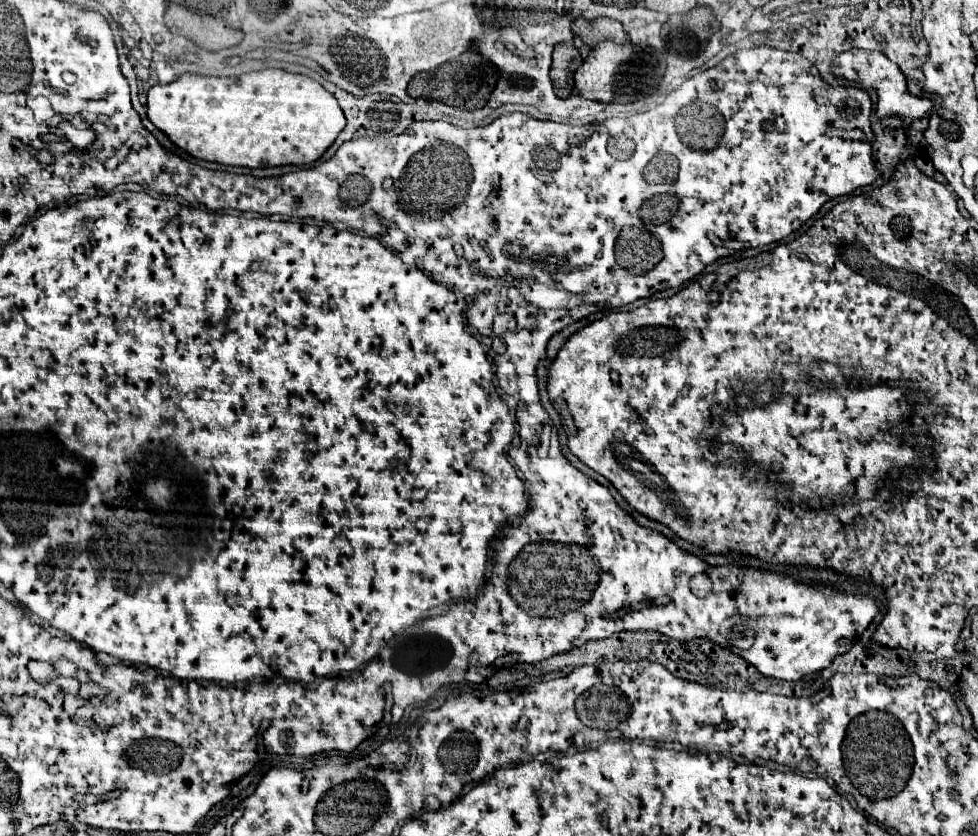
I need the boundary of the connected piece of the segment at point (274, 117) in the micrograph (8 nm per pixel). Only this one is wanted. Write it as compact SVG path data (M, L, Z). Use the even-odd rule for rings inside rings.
M262 69L236 79L182 73L172 83L150 87L146 101L148 119L164 131L180 149L196 159L240 167L306 165L316 161L344 129L346 119L338 101L314 79L284 69Z

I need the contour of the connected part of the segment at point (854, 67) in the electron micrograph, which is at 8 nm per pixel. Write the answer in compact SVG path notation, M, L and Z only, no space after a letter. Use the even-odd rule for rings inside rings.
M848 49L844 53L840 53L832 61L832 73L836 77L844 77L848 81L858 81L864 87L876 89L878 91L878 105L876 105L878 117L898 115L898 117L904 119L904 125L908 125L912 119L922 117L932 107L932 101L920 99L920 97L914 97L914 95L908 93L906 77L898 69L898 65L894 65L884 53L880 53L876 49Z

